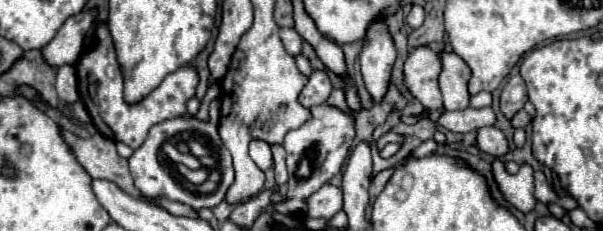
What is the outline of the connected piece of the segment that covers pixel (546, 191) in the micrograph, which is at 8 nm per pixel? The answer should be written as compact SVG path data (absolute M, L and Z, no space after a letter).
M536 171L536 173L534 173L534 179L536 179L536 199L542 201L542 203L546 203L546 205L556 203L556 201L552 201L552 197L558 197L558 195L556 195L554 189L550 187L546 175L544 175L542 171Z

